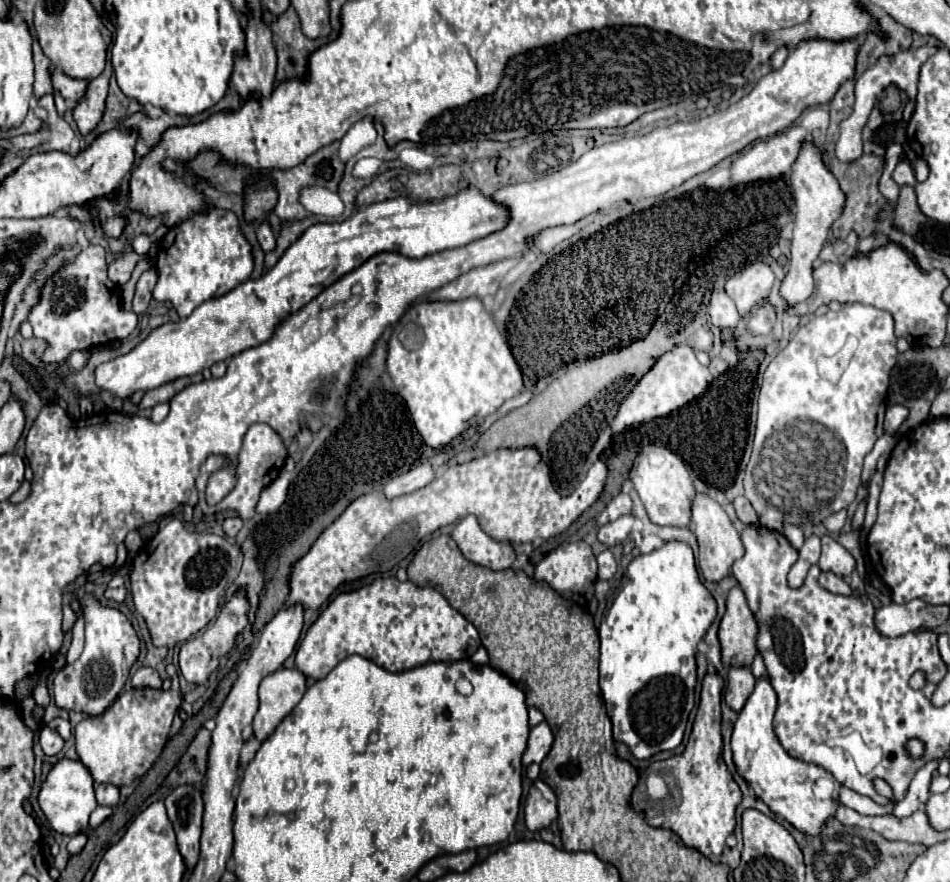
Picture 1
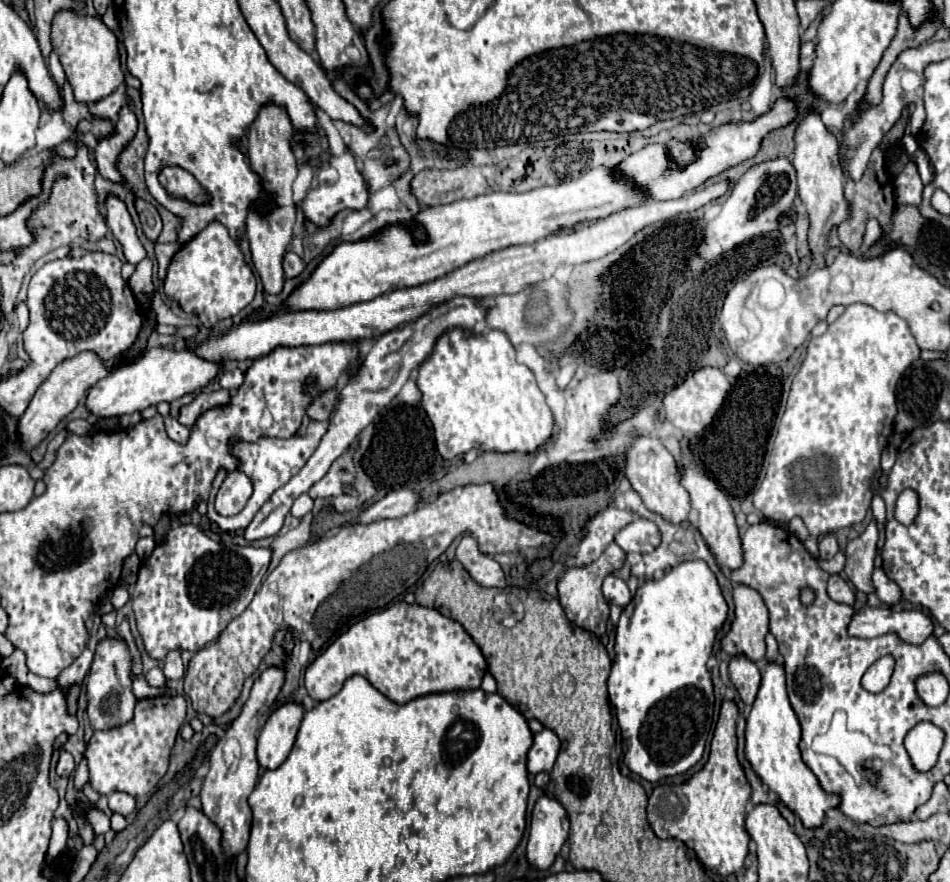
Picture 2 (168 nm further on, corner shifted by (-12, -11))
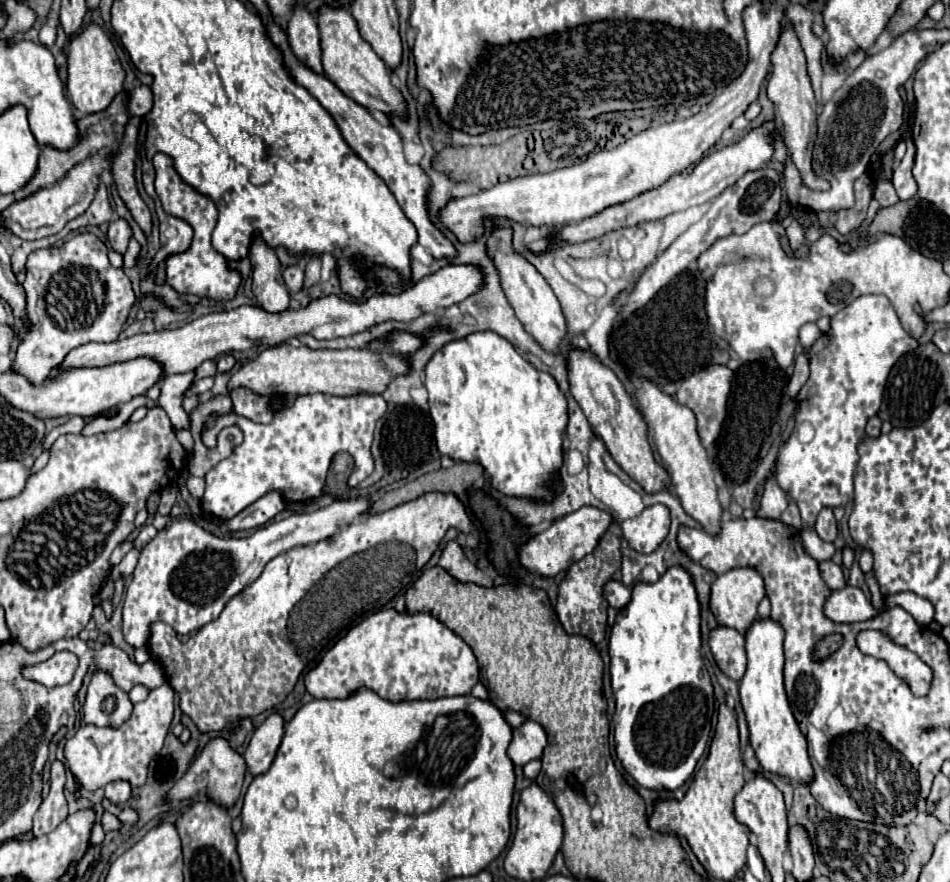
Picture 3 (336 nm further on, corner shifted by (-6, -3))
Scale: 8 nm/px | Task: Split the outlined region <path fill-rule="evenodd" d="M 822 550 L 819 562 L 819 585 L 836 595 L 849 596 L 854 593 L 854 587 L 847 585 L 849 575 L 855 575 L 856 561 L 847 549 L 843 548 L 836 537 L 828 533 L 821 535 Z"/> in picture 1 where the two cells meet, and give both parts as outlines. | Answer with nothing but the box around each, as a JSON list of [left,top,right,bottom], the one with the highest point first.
[[816,533,855,579],[818,571,854,596]]

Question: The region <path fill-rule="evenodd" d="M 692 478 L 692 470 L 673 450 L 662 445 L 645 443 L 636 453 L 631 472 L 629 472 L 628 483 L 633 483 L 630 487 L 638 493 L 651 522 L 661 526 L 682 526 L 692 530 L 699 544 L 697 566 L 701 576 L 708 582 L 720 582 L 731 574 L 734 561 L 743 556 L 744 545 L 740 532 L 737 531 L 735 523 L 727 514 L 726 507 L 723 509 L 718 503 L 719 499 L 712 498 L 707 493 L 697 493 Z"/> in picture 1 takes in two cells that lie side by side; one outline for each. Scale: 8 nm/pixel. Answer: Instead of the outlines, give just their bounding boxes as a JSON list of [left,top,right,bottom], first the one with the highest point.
[[628,443,695,528],[690,493,744,582]]

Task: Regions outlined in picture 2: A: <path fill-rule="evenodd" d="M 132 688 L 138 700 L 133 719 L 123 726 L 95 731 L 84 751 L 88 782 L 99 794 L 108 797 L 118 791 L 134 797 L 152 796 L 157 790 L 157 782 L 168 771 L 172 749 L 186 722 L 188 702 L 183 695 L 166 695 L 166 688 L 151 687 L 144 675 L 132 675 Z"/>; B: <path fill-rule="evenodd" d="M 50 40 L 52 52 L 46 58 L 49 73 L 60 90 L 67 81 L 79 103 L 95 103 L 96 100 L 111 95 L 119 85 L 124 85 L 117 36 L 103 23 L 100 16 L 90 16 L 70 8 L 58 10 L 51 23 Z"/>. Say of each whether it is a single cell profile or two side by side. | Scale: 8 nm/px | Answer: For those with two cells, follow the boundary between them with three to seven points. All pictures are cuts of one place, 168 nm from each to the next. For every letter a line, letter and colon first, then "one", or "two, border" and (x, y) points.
A: two, border (165, 695), (153, 695), (138, 700)
B: two, border (52, 48), (58, 55), (60, 65), (67, 80)

